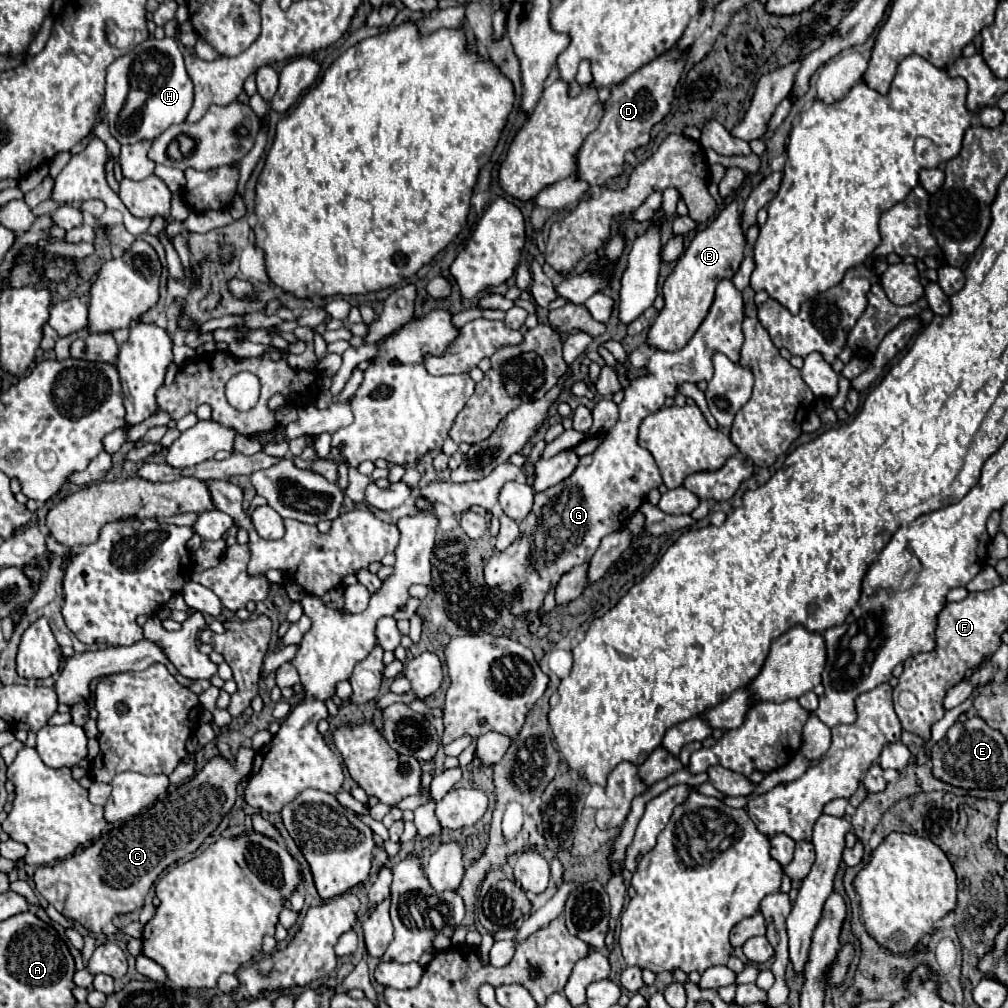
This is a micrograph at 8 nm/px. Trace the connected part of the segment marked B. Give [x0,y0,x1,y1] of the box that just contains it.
[645,201,745,351]

